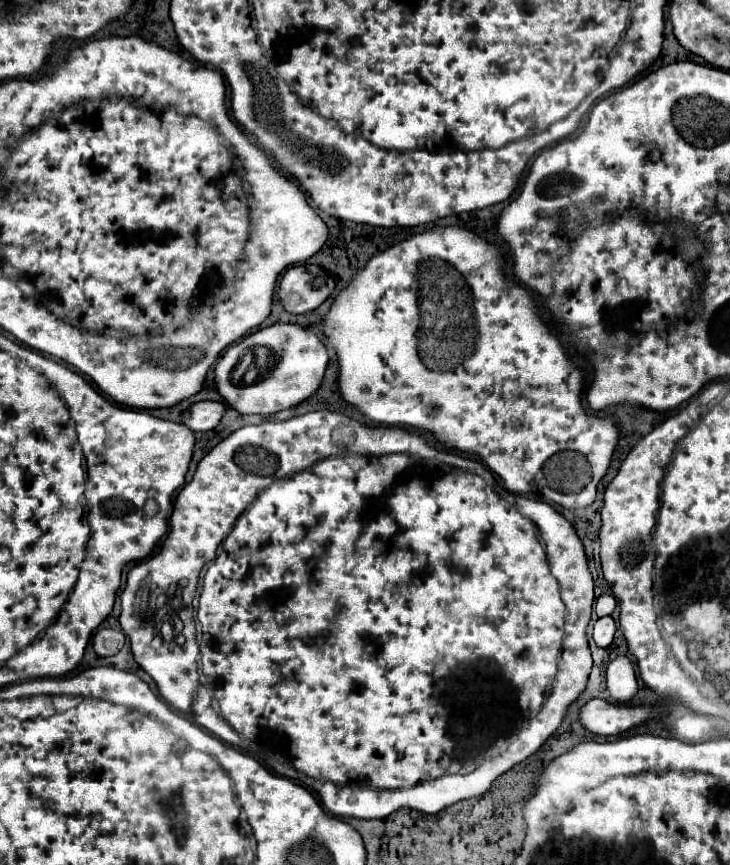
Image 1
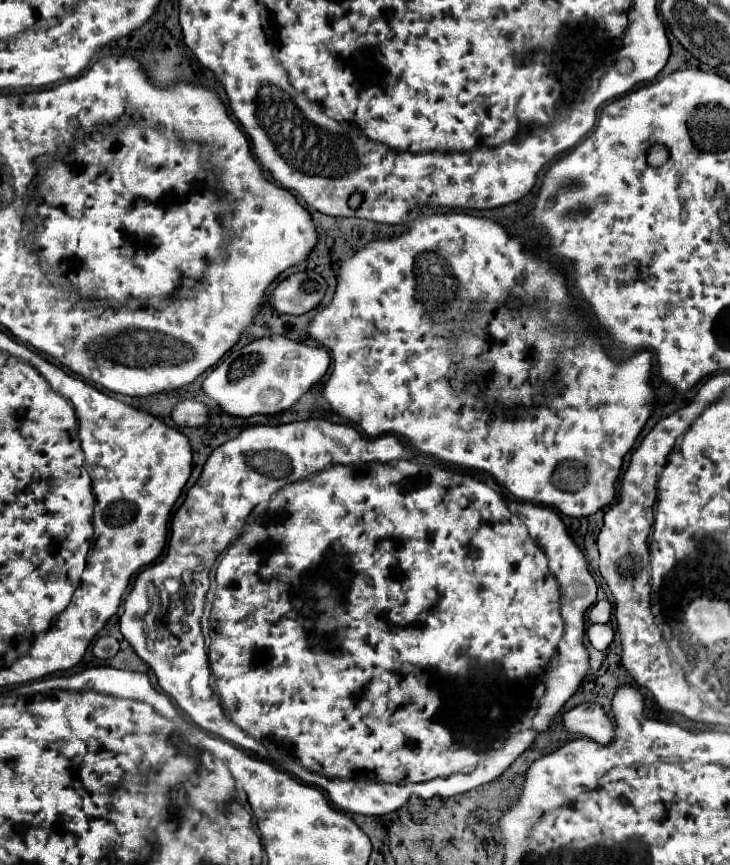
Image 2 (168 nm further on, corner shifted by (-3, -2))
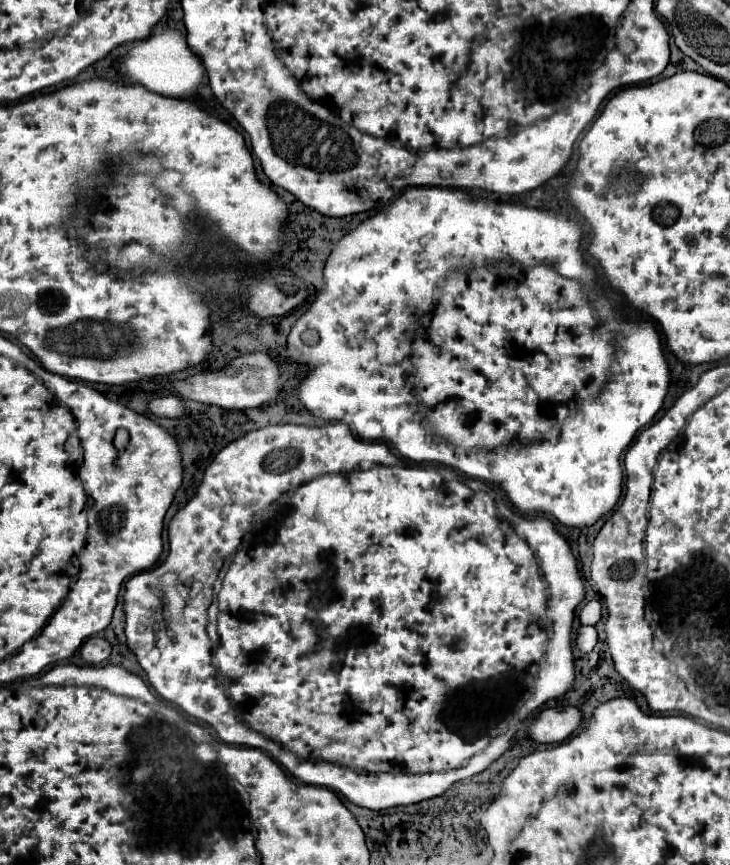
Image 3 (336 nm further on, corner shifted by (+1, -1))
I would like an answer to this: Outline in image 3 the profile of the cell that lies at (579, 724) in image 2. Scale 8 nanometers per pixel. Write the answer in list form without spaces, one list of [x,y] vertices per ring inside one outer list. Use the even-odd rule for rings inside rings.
[[[557,706],[543,710],[529,728],[529,736],[535,742],[553,744],[567,740],[583,722],[583,714],[575,706]]]

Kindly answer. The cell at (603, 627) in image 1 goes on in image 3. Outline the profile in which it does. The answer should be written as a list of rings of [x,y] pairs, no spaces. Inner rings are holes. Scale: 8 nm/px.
[[[581,626],[577,632],[577,648],[581,652],[591,652],[597,644],[597,630],[593,626]]]

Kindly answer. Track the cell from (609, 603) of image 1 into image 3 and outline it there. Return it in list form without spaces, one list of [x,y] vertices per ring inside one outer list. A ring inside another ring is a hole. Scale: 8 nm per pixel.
[[[591,600],[589,604],[583,606],[581,614],[579,614],[579,620],[581,624],[587,624],[587,626],[595,626],[603,616],[603,606],[599,600]]]

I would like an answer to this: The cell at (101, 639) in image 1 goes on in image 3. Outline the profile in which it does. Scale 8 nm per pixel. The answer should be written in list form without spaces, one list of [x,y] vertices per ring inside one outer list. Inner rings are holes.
[[[89,638],[81,646],[81,658],[89,664],[101,664],[109,658],[111,654],[111,644],[105,638]]]

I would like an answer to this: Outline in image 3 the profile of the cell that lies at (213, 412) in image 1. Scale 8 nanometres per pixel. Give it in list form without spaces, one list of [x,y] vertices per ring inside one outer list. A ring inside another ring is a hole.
[[[163,396],[149,402],[149,410],[157,418],[181,418],[185,414],[185,404],[177,396]]]

